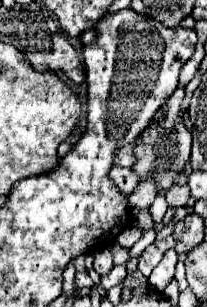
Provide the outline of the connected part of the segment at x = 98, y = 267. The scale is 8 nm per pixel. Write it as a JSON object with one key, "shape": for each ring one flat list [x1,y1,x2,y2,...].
{"shape":[[102,248,100,252,96,252,96,258,94,258,94,270,100,274,100,276,104,276,104,274,108,274,110,270,112,270,112,254,110,254,110,250,108,248]]}

